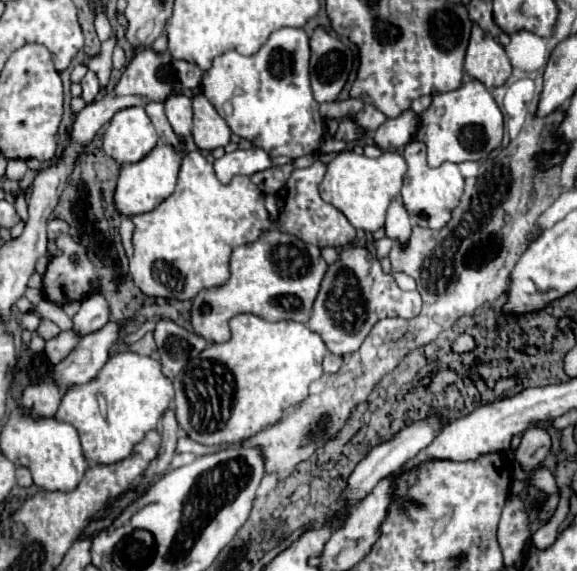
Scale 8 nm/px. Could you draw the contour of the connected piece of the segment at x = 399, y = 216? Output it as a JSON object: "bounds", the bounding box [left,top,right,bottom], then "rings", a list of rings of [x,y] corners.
{"bounds":[384,200,412,246],"rings":[[[400,200],[390,204],[388,214],[386,214],[384,230],[386,230],[386,236],[396,240],[400,246],[408,244],[408,238],[410,238],[410,232],[412,232],[412,224],[410,224],[406,208],[402,206]]]}

